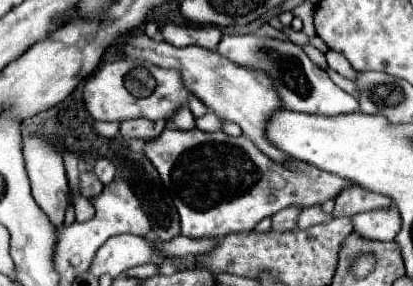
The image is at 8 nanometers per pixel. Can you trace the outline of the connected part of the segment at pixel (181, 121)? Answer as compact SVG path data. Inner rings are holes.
M180 108L172 116L172 120L168 122L168 126L176 128L176 130L192 130L192 128L196 128L196 120L194 120L194 116L192 116L192 112L188 108Z

